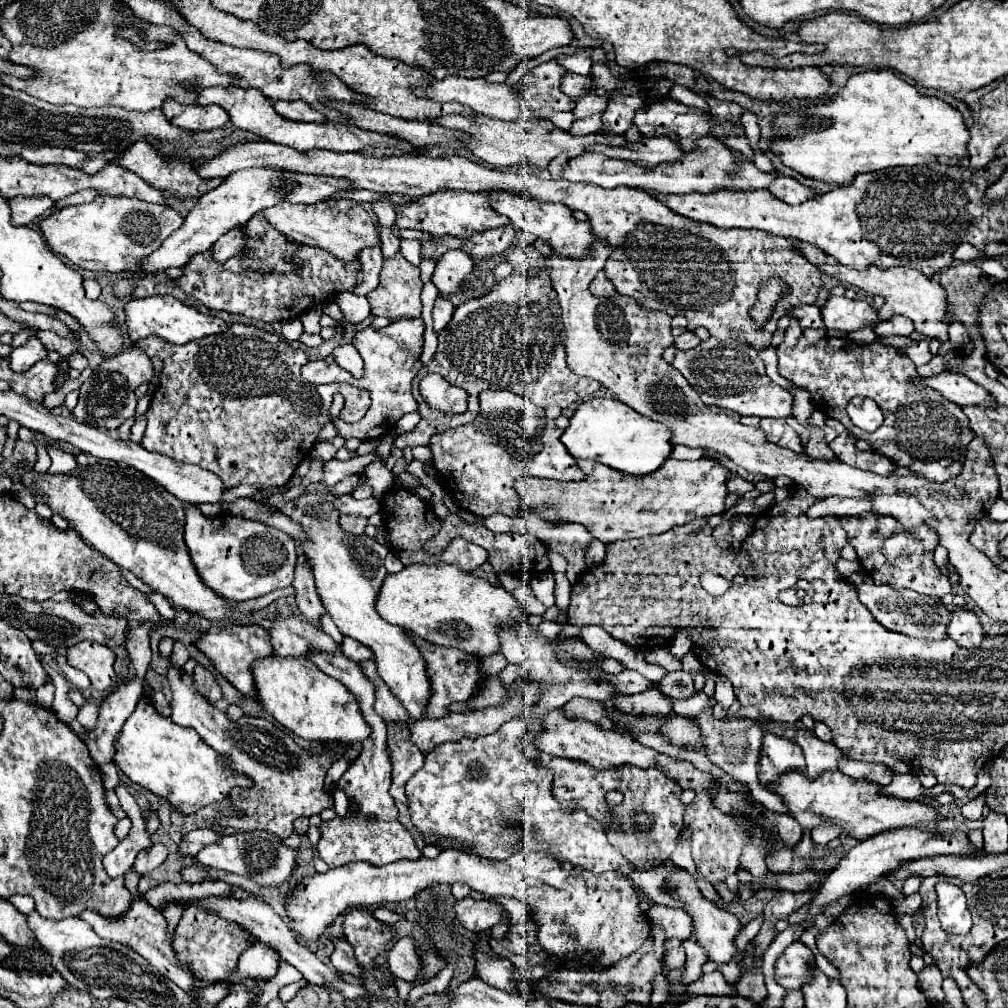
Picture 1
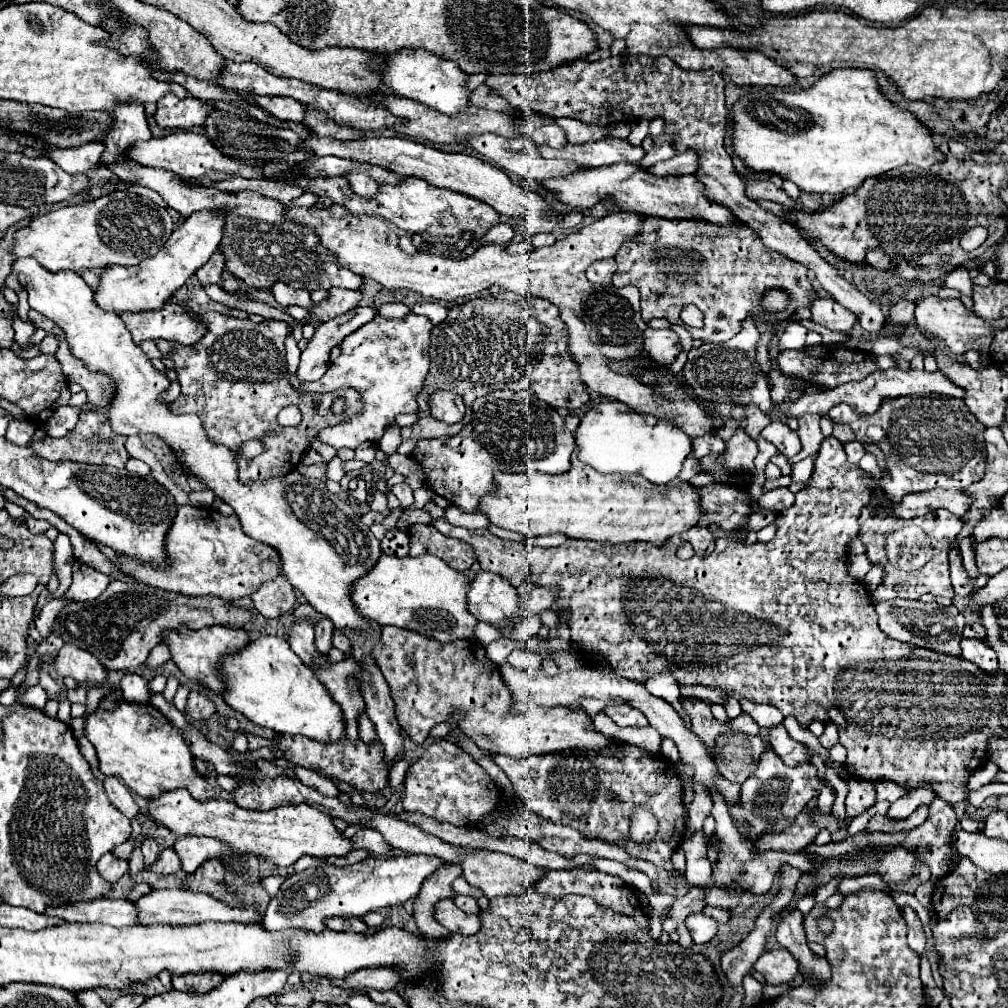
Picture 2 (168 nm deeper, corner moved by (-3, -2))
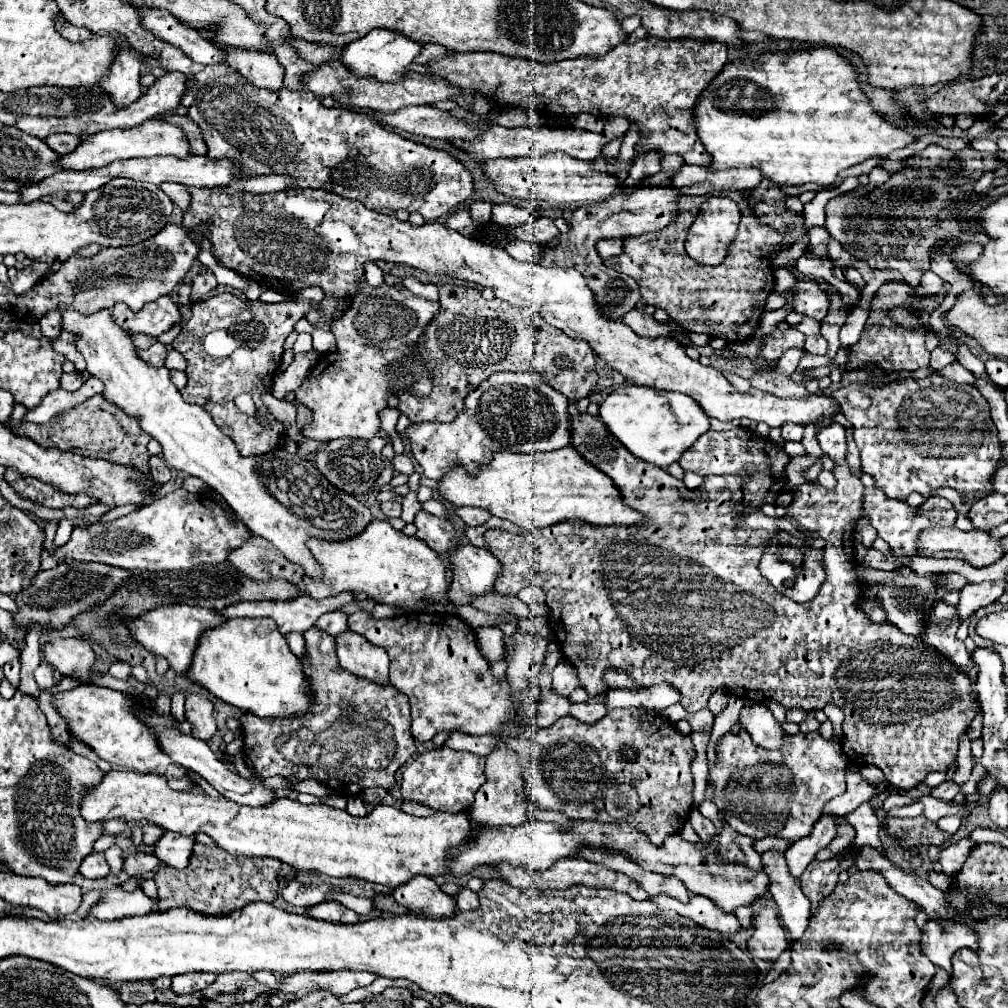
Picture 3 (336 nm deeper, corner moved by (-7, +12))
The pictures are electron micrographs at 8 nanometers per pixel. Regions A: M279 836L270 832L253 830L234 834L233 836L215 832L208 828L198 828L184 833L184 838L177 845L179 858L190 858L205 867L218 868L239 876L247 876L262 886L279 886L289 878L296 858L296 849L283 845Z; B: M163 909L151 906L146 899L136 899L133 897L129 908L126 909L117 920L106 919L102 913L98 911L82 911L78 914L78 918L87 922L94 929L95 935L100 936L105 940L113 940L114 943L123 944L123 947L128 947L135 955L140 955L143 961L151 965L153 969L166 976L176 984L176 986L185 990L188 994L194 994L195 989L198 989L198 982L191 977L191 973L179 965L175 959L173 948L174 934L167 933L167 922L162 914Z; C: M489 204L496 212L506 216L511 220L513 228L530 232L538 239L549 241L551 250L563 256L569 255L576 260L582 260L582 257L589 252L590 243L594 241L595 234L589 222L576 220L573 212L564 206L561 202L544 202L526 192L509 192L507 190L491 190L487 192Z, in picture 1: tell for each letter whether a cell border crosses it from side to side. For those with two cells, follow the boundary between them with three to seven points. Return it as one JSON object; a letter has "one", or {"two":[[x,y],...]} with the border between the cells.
{"A":{"two":[[221,837],[206,844],[194,856],[194,859]]},"B":"one","C":"one"}

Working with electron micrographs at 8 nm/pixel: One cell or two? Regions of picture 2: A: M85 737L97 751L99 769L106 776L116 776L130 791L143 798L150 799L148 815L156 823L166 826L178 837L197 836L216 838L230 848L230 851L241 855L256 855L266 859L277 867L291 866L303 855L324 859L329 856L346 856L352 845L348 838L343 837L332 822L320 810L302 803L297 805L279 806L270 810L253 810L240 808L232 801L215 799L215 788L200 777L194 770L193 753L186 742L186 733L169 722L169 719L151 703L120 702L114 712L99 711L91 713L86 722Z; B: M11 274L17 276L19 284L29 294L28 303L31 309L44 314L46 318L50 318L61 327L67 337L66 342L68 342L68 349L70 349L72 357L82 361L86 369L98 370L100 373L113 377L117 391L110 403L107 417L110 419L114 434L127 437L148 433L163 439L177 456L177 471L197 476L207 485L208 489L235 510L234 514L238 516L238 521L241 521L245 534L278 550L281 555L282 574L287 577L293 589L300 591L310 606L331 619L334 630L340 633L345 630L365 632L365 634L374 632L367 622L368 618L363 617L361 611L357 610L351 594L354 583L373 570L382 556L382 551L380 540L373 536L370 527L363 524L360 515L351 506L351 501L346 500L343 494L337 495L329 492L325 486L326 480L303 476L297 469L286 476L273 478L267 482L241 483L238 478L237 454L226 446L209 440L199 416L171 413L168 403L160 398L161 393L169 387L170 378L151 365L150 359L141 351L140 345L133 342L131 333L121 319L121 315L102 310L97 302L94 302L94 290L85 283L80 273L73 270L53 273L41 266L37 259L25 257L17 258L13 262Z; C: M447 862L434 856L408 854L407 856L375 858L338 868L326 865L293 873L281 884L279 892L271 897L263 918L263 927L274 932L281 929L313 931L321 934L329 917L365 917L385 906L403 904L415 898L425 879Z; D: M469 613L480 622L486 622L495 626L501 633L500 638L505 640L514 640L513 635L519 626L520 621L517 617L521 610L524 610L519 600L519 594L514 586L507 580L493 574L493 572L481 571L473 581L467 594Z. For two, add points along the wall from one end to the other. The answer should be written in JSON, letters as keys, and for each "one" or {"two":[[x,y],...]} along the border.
{"A":{"two":[[150,799],[165,790],[181,787],[195,799],[214,799]]},"B":"one","C":"one","D":"one"}

